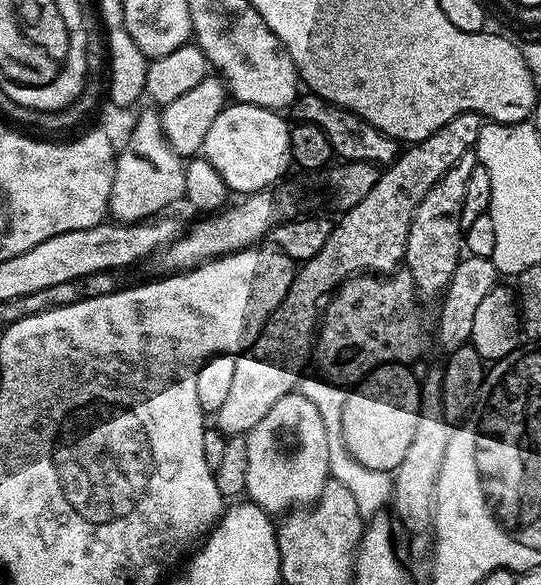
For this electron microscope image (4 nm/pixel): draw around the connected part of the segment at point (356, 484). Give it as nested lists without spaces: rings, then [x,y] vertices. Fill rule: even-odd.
[[[320,376],[314,378],[303,377],[298,385],[298,390],[304,397],[310,399],[321,415],[322,424],[326,428],[327,450],[329,451],[330,466],[328,467],[331,479],[334,479],[346,487],[354,497],[358,505],[360,515],[371,518],[381,513],[391,501],[392,481],[391,475],[384,471],[370,470],[362,466],[345,448],[342,438],[342,411],[345,405],[347,391],[333,381]]]

